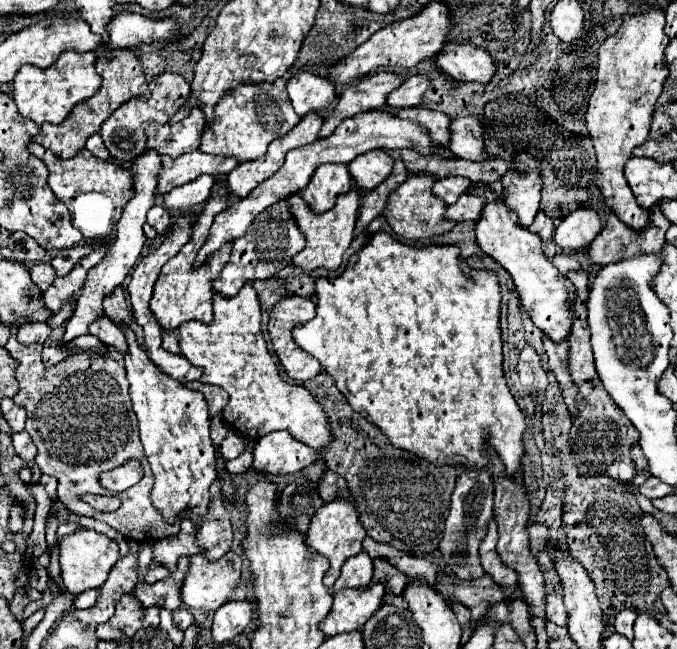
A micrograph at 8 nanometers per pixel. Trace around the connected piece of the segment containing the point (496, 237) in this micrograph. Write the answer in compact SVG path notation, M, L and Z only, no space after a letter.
M477 190L477 194L483 194L487 204L485 204L485 214L481 214L481 220L477 220L475 234L477 234L477 244L479 248L489 254L493 260L497 260L513 278L521 306L525 312L531 316L537 328L541 328L551 340L559 342L569 336L571 328L571 314L567 308L567 298L573 300L573 286L567 276L563 276L551 260L543 254L541 250L541 238L527 228L517 228L517 220L513 220L513 212L509 214L503 206L501 198L495 198L491 192Z

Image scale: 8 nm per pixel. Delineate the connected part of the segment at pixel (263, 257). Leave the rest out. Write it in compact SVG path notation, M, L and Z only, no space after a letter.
M283 198L275 202L273 206L265 208L261 214L257 214L257 218L247 228L247 232L239 240L233 240L231 258L219 272L219 278L213 280L213 292L235 296L247 280L263 280L263 278L275 276L279 270L283 270L293 260L293 256L301 248L305 248L305 236L301 234L289 210L289 200Z

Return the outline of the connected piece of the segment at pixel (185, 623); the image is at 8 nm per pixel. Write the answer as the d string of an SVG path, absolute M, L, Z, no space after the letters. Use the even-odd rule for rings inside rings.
M181 608L181 610L175 610L175 612L173 612L173 622L175 622L175 626L177 626L177 628L187 630L195 620L193 620L193 614L191 614L189 610Z

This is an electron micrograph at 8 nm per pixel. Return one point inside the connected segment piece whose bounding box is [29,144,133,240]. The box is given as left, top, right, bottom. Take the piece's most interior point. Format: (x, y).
(94, 190)

